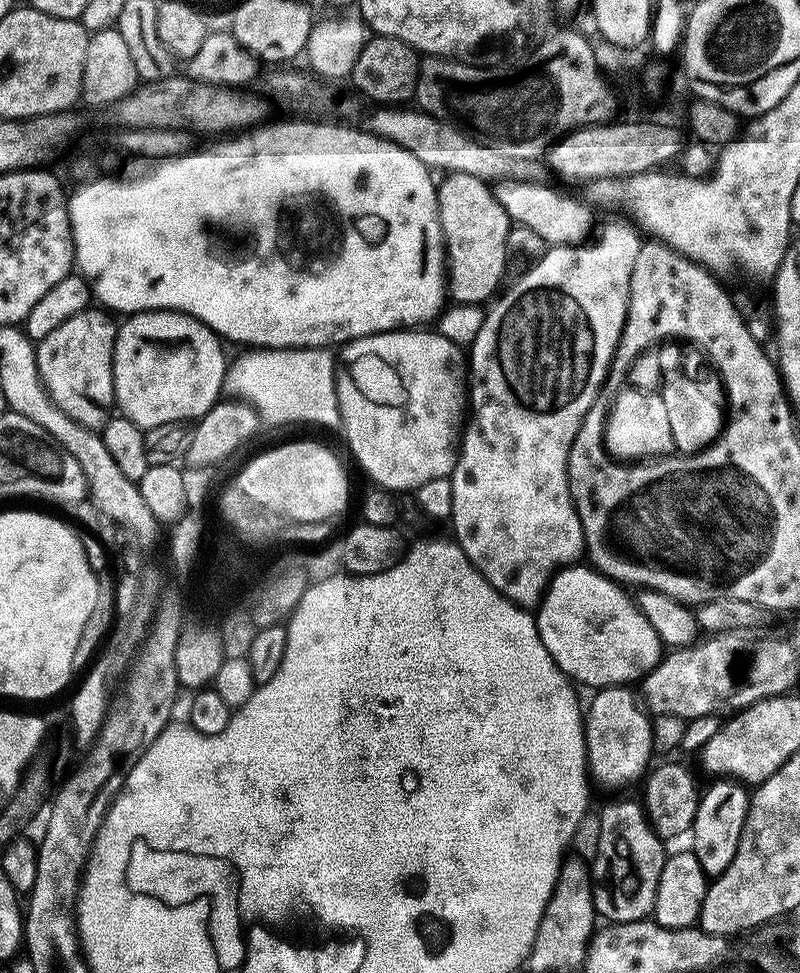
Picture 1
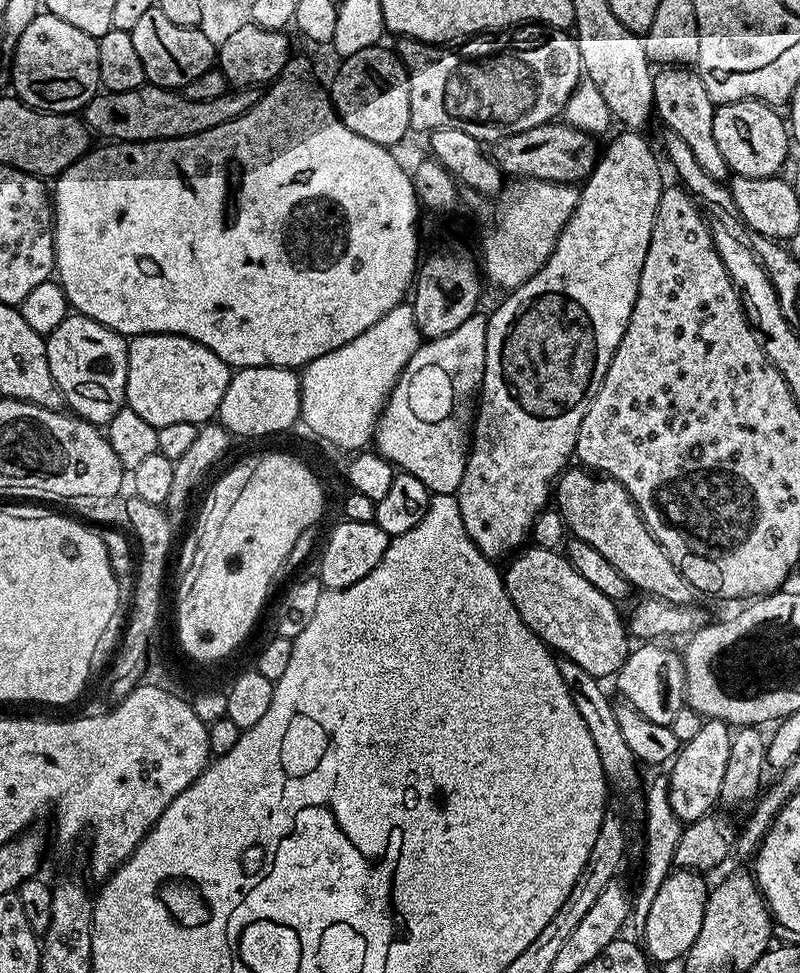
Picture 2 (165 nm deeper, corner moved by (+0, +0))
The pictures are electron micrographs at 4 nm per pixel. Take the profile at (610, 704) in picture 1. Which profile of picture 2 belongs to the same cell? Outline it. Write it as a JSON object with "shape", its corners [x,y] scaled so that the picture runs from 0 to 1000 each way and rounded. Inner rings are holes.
{"shape":[[[805,660],[791,665],[780,677],[780,683],[768,696],[770,707],[779,718],[798,734],[813,738],[823,746],[839,746],[848,730],[858,726],[858,697],[855,696],[855,676],[849,669],[839,670],[825,660]]]}

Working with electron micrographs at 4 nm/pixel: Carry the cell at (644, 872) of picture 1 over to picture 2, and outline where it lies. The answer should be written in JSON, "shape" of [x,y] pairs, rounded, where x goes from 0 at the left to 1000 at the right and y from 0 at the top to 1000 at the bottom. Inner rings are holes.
{"shape":[[[700,676],[695,683],[713,709],[713,717],[718,717],[718,726],[723,726],[723,734],[728,734],[728,742],[733,742],[733,750],[738,750],[738,758],[743,758],[743,767],[748,767],[748,779],[753,779],[753,791],[761,807],[785,810],[800,802],[801,790],[798,788],[795,776],[783,767],[783,758],[778,758],[778,750],[773,747],[773,738],[768,738],[766,720],[760,720],[755,707],[746,696],[733,693],[728,684]]]}

